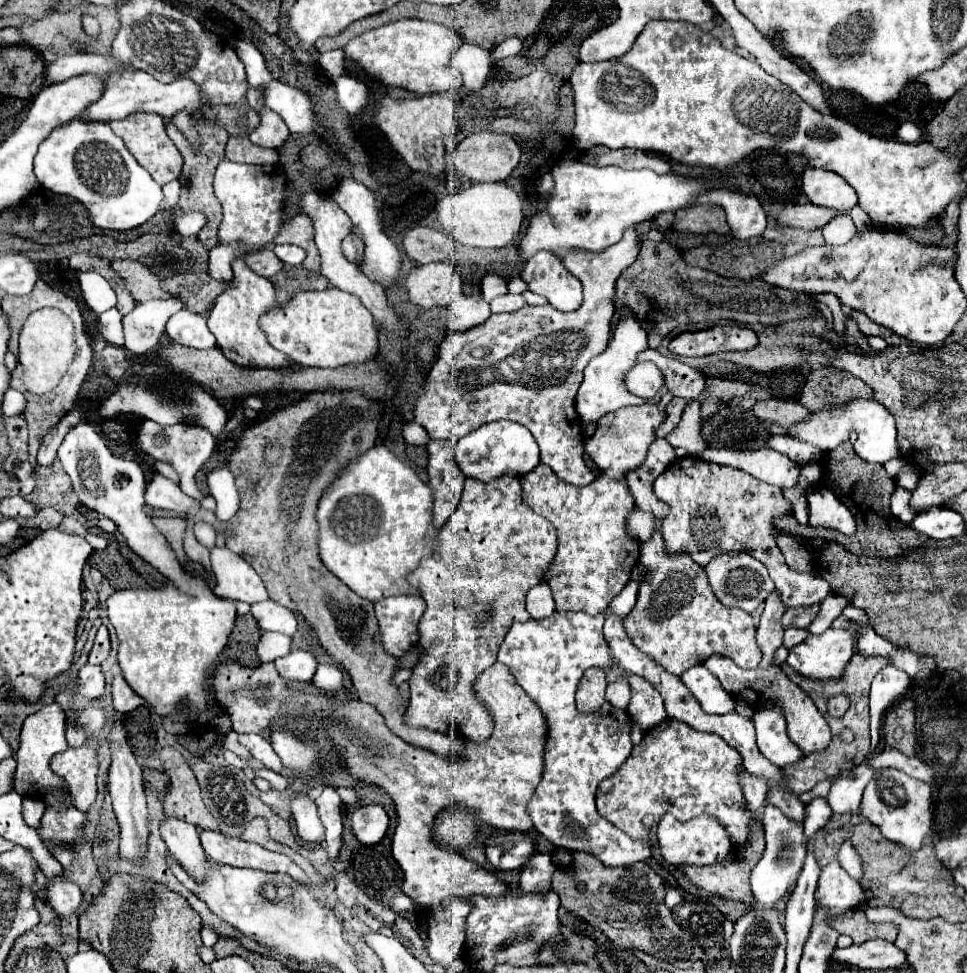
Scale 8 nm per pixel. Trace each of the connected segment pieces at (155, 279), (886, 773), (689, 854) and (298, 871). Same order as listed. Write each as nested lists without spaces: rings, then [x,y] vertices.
[[[113,259],[111,267],[127,281],[131,295],[137,301],[149,301],[149,299],[167,299],[169,293],[163,289],[165,279],[159,277],[153,269],[139,261],[131,259]]]
[[[893,767],[875,769],[875,775],[863,793],[861,815],[875,823],[889,841],[901,843],[909,851],[915,851],[923,845],[925,837],[931,831],[931,787]]]
[[[665,815],[657,825],[657,837],[659,837],[663,859],[673,865],[697,865],[697,867],[715,865],[717,861],[723,861],[733,849],[725,829],[709,815],[691,819],[687,823],[675,821],[671,815]]]
[[[201,831],[201,845],[215,863],[259,869],[267,873],[287,873],[299,885],[305,887],[313,885],[307,873],[291,857],[283,853],[273,853],[257,843],[245,843],[241,839],[225,837],[217,831]]]

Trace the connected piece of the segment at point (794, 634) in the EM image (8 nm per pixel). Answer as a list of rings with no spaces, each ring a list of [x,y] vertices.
[[[787,629],[787,631],[785,631],[785,641],[783,641],[783,645],[785,645],[787,649],[791,649],[791,647],[799,645],[801,641],[805,641],[807,637],[809,637],[809,633],[805,633],[805,629]]]

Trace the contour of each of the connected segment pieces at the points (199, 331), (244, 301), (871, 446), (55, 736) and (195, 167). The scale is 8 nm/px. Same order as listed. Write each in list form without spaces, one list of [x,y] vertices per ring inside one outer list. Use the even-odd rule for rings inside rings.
[[[193,309],[177,311],[167,323],[167,335],[185,347],[207,349],[215,347],[215,337],[209,333],[205,325],[205,317]]]
[[[237,257],[233,261],[233,285],[217,297],[217,303],[211,309],[211,317],[207,319],[211,333],[217,337],[217,347],[229,361],[245,369],[273,369],[273,371],[287,369],[293,365],[293,361],[285,353],[269,345],[265,333],[259,327],[261,315],[277,309],[277,305],[279,303],[275,297],[273,283],[267,277],[253,273],[245,265],[243,257]]]
[[[853,399],[843,405],[825,407],[819,411],[809,413],[805,421],[797,421],[797,425],[789,427],[785,435],[811,443],[819,449],[835,449],[839,443],[849,441],[849,433],[857,433],[857,441],[861,445],[861,457],[869,463],[885,463],[893,457],[899,457],[899,445],[897,445],[897,431],[893,415],[875,399]]]
[[[57,703],[45,705],[41,711],[31,713],[21,729],[21,745],[17,751],[17,773],[15,773],[15,783],[21,793],[37,791],[37,789],[61,789],[61,781],[53,771],[49,769],[49,761],[55,753],[67,749],[67,739],[65,739],[65,713]]]
[[[207,117],[195,119],[193,123],[195,123],[195,129],[199,133],[199,147],[189,145],[189,139],[185,139],[185,135],[177,127],[173,127],[173,123],[167,121],[167,119],[165,119],[165,129],[167,129],[169,137],[173,139],[173,143],[179,149],[179,153],[185,159],[185,165],[183,165],[183,171],[181,171],[181,177],[179,177],[179,183],[181,183],[179,205],[183,209],[201,209],[201,211],[205,211],[209,215],[209,221],[207,221],[205,229],[201,229],[201,233],[197,237],[203,241],[203,245],[207,249],[211,249],[211,247],[217,245],[217,227],[219,227],[221,217],[223,217],[221,203],[217,201],[217,197],[213,193],[213,173],[215,173],[215,167],[225,159],[225,143],[229,139],[229,133],[225,131],[225,127],[217,125],[215,121],[211,121]]]

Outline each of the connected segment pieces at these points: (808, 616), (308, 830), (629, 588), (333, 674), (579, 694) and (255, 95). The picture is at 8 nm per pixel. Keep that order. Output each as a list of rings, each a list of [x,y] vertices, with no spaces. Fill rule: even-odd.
[[[813,605],[813,609],[787,609],[787,613],[783,615],[783,627],[809,627],[809,621],[813,621],[813,617],[817,617],[817,609],[819,605]]]
[[[295,795],[291,801],[291,811],[293,811],[293,819],[299,831],[299,837],[303,841],[309,843],[325,843],[325,827],[319,819],[317,813],[317,805],[309,795]]]
[[[629,581],[629,585],[625,585],[625,589],[611,601],[609,609],[619,617],[627,617],[627,613],[633,609],[637,601],[637,587],[639,587],[637,581]]]
[[[318,665],[317,673],[313,677],[313,685],[319,687],[321,691],[333,693],[335,689],[342,688],[343,675],[335,670],[331,665]]]
[[[587,669],[576,691],[576,707],[581,713],[593,713],[601,709],[605,703],[605,687],[607,687],[607,673],[603,669]]]
[[[249,87],[245,97],[247,97],[247,103],[249,103],[255,111],[259,111],[259,109],[263,107],[263,93],[261,93],[261,89],[253,89],[253,87]]]

